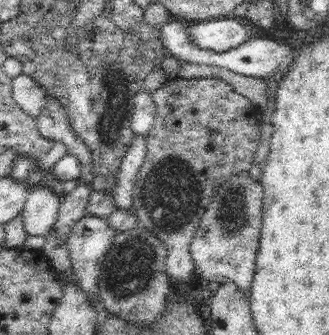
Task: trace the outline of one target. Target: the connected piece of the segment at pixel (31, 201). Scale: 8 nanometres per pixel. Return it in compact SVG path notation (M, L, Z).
M30 185L22 220L27 235L46 236L58 219L60 197L46 185Z

